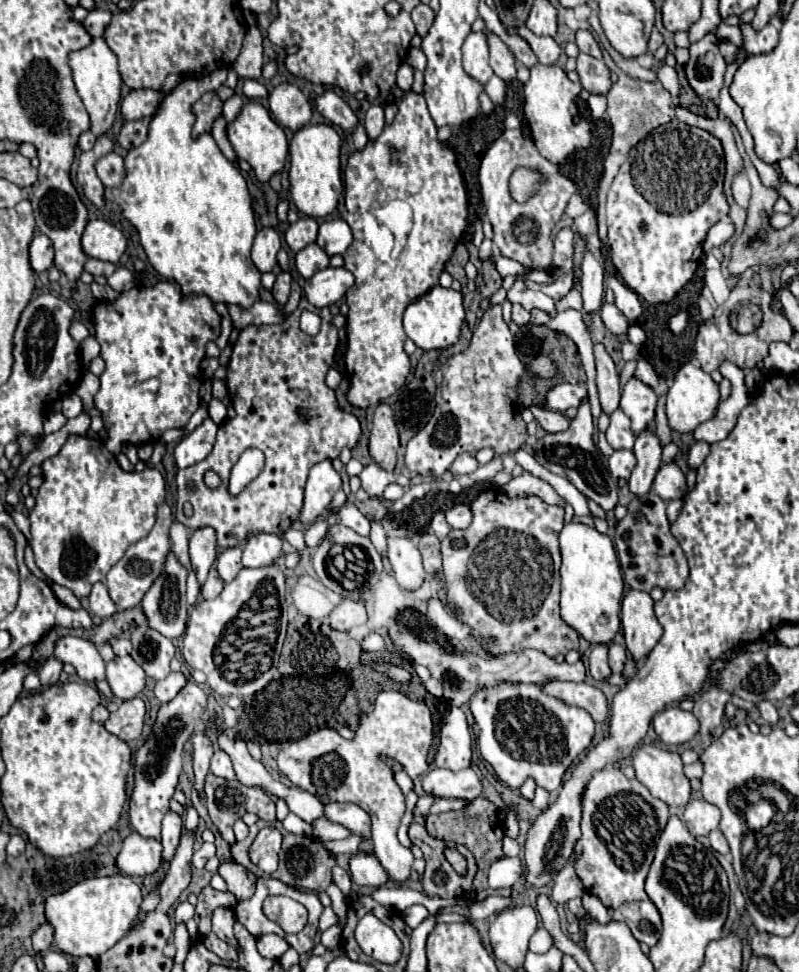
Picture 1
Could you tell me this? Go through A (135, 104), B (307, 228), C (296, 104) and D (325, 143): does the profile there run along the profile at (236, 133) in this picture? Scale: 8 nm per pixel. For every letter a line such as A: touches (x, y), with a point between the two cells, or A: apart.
A: apart
B: apart
C: touches (275, 119)
D: touches (287, 155)

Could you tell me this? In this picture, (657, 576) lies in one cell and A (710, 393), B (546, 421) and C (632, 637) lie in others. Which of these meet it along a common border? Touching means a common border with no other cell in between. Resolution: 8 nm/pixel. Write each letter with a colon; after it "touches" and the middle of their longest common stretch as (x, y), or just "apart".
A: apart
B: apart
C: touches (640, 590)

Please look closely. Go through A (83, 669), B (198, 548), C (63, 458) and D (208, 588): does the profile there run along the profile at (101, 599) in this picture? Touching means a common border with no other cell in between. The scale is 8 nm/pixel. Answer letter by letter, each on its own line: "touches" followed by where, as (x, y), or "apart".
A: apart
B: apart
C: touches (94, 584)
D: apart

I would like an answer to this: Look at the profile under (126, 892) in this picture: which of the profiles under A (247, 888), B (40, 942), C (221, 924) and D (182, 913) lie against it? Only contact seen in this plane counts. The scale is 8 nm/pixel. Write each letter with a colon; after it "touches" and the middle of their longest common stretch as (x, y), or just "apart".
A: apart
B: touches (53, 931)
C: apart
D: apart

